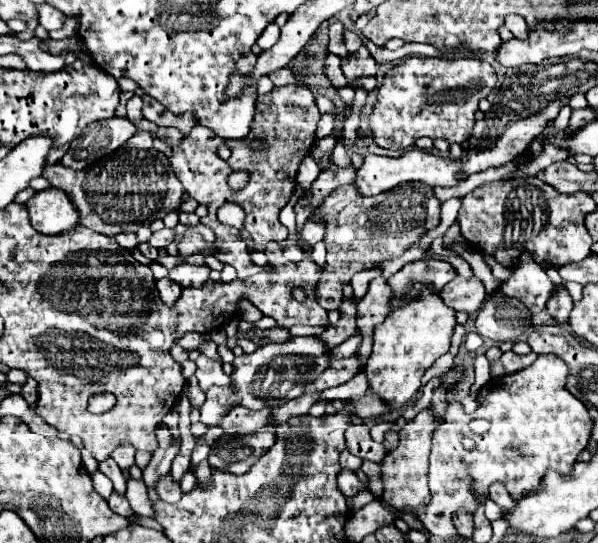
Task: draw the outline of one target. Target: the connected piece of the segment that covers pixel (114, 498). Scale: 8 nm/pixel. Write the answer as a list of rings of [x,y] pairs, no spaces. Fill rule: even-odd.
[[[116,492],[108,498],[108,504],[110,504],[112,512],[116,512],[116,514],[120,514],[120,516],[132,516],[132,514],[134,514],[132,508],[130,508],[130,504],[128,504],[128,500],[126,500],[126,496],[120,496],[120,494],[116,494]]]

